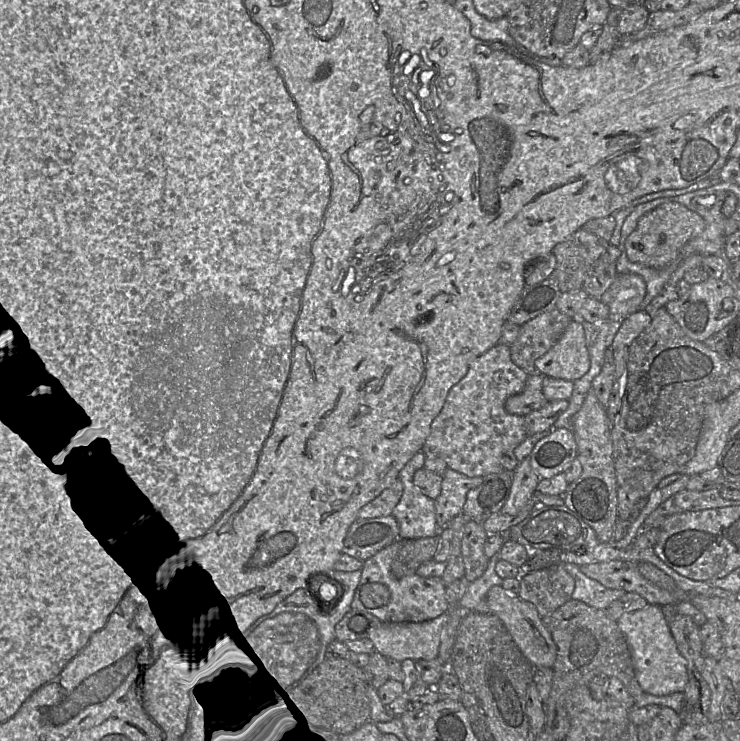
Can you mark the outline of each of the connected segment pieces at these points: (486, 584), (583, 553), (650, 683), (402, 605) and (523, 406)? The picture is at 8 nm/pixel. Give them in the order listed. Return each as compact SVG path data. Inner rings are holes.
M496 554L489 559L489 564L481 577L469 582L464 597L459 601L458 606L465 612L476 611L482 614L491 613L487 605L487 592L493 586L502 585L503 579L496 573L496 564L501 560Z
M683 474L678 480L665 488L656 488L647 498L647 504L640 511L638 517L630 521L625 536L619 541L612 540L606 543L600 542L595 531L586 524L577 513L570 510L566 505L537 506L526 519L509 530L508 539L512 539L523 545L530 552L530 558L532 552L558 549L561 564L572 563L583 566L622 559L625 552L632 546L635 538L639 534L639 529L648 516L668 498L685 490L689 479L689 475Z
M649 604L644 609L624 614L617 623L629 646L634 673L644 693L655 696L665 696L675 692L683 693L688 682L686 660L677 648L662 607Z
M397 539L363 562L361 578L356 588L351 609L371 613L382 622L423 622L439 617L449 610L446 585L439 577L421 577L417 573L395 578L391 565L402 545Z
M538 372L530 374L524 389L507 398L505 410L509 414L526 417L543 407L548 402L542 391L543 379L544 376Z

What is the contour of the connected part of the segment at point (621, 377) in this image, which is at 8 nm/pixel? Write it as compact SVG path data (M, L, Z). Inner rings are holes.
M639 310L622 320L621 326L612 342L616 381L613 395L610 397L606 411L612 419L620 411L628 376L628 352L632 341L651 323L651 315L645 310Z

